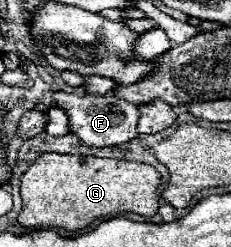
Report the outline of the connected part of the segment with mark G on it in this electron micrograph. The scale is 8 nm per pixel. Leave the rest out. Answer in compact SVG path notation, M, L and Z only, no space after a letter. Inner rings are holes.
M42 154L22 174L22 210L18 222L24 228L62 228L84 230L96 220L116 216L122 212L134 212L144 218L152 218L158 212L156 188L160 174L142 162L98 158L98 156L74 156L74 154Z

